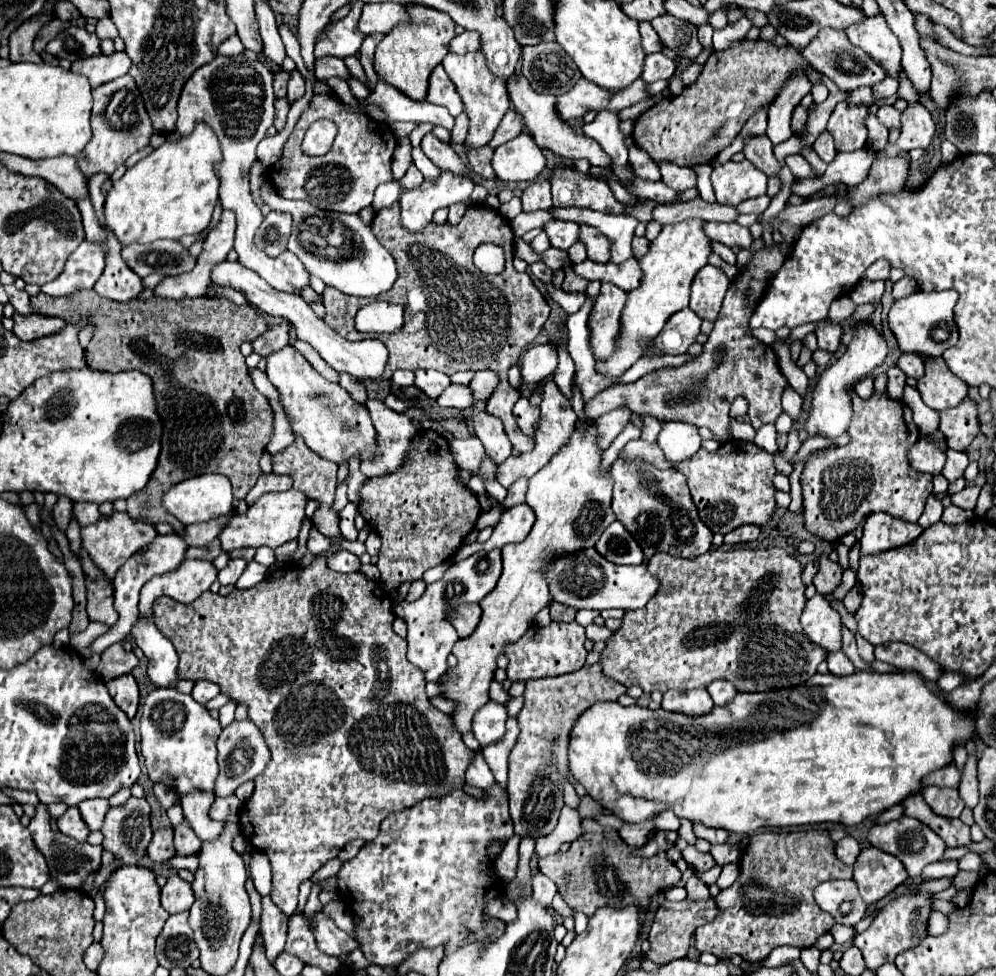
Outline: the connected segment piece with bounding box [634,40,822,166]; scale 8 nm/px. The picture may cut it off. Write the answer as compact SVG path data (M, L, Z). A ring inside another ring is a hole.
M736 40L726 50L712 52L698 80L686 86L680 96L664 98L646 110L634 124L634 142L656 162L710 164L738 136L754 112L770 106L782 82L800 66L806 68L812 84L822 82L822 74L800 58L792 46L776 48L770 40Z

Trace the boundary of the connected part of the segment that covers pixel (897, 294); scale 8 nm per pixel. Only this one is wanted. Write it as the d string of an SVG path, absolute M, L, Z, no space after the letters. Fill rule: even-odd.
M904 276L902 280L898 280L898 282L894 284L892 296L894 296L894 298L906 298L906 296L910 296L910 294L918 292L918 290L920 290L920 288L918 288L918 284L916 284L912 278Z

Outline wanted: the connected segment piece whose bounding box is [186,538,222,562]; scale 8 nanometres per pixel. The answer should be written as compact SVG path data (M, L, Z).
M214 538L214 540L210 542L210 546L206 544L206 546L200 546L200 548L196 548L196 546L188 548L186 558L206 558L206 560L210 560L210 562L212 562L220 552L222 552L220 542L218 542L218 538Z

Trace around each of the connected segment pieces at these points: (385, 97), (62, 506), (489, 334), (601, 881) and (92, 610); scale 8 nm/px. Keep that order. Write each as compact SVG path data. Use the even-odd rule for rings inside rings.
M382 78L376 84L376 90L370 92L368 98L360 100L362 104L378 106L386 114L386 122L432 122L436 126L444 126L448 130L454 128L454 116L442 106L430 102L416 102L404 96L394 86L388 86Z
M58 498L56 506L54 506L54 522L56 522L56 528L60 532L66 532L68 524L72 520L72 504L68 498Z
M392 204L390 208L384 208L382 212L376 214L370 228L372 228L374 236L378 238L378 242L384 248L388 248L392 258L396 260L398 280L386 294L382 294L378 298L356 298L356 296L340 294L334 288L326 288L326 292L322 294L324 296L324 306L326 306L324 322L330 328L334 328L340 336L344 336L346 340L378 338L380 342L384 342L388 352L390 352L390 358L388 358L388 364L386 364L386 374L382 374L382 380L390 380L392 374L400 368L402 370L412 370L412 372L420 370L420 368L434 368L434 370L440 370L448 376L452 376L454 372L458 372L462 368L466 368L466 370L478 370L478 368L494 370L498 374L500 382L498 382L498 390L494 390L494 394L488 398L486 410L490 414L498 416L504 422L504 430L506 430L506 434L508 434L508 438L510 438L510 442L516 450L530 452L534 448L534 440L524 436L524 432L518 428L516 418L512 414L512 406L520 398L520 392L514 390L508 384L508 370L518 364L522 352L530 346L530 342L542 330L544 322L548 320L550 306L548 306L544 294L532 282L532 278L528 274L516 272L514 266L512 266L514 234L510 230L510 224L498 212L490 210L488 206L472 206L472 210L466 210L466 214L462 216L458 226L430 224L422 232L408 232L400 226L400 206ZM484 242L492 242L492 244L504 248L506 268L500 276L482 274L472 262L474 250ZM372 300L386 300L386 302L404 306L404 330L400 330L396 334L362 334L362 332L358 332L354 328L354 316L362 306L366 306Z
M592 818L582 822L584 836L570 844L568 852L556 852L552 856L544 856L538 860L538 868L544 876L548 876L556 886L558 894L572 906L574 910L592 916L598 908L626 908L640 906L640 922L644 926L650 910L652 896L666 890L668 886L676 886L682 872L666 860L666 854L660 852L652 858L632 856L632 848L624 844L614 828L602 828Z
M86 576L86 592L88 592L86 612L90 620L112 626L118 620L118 612L114 610L114 604L112 604L114 602L112 584L104 578Z

